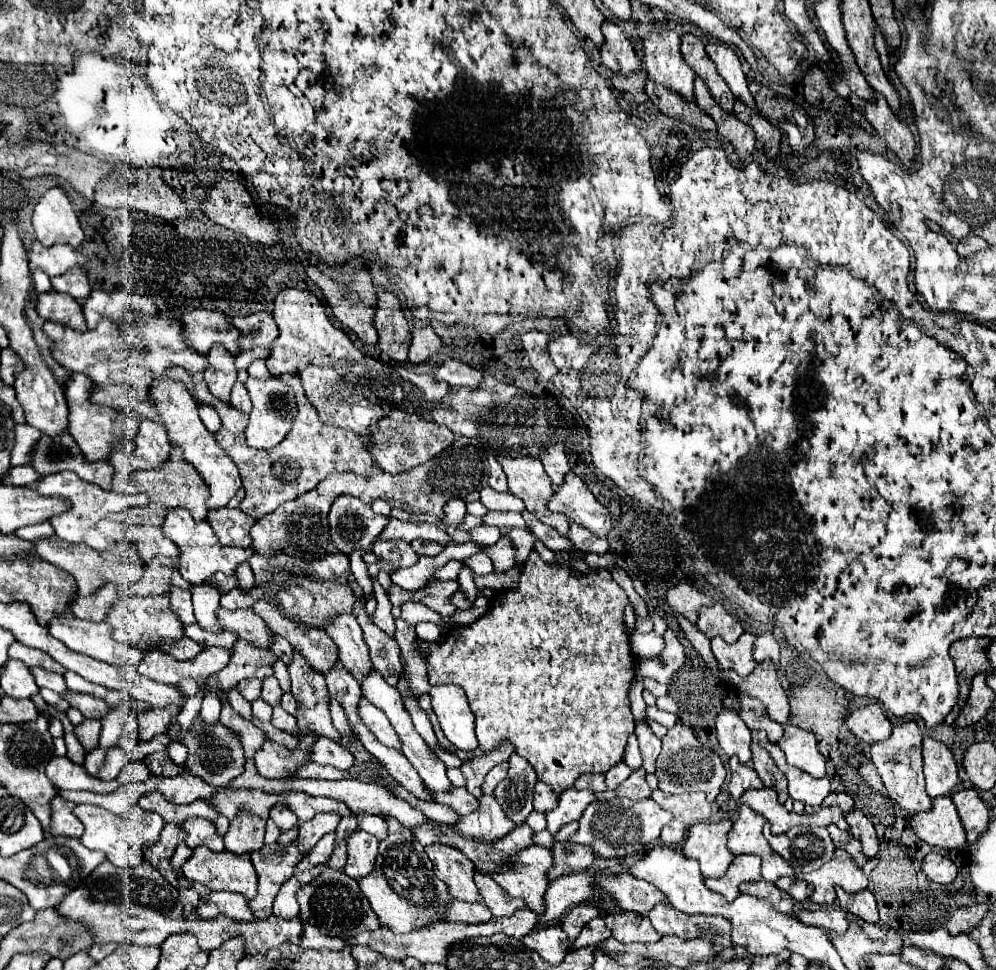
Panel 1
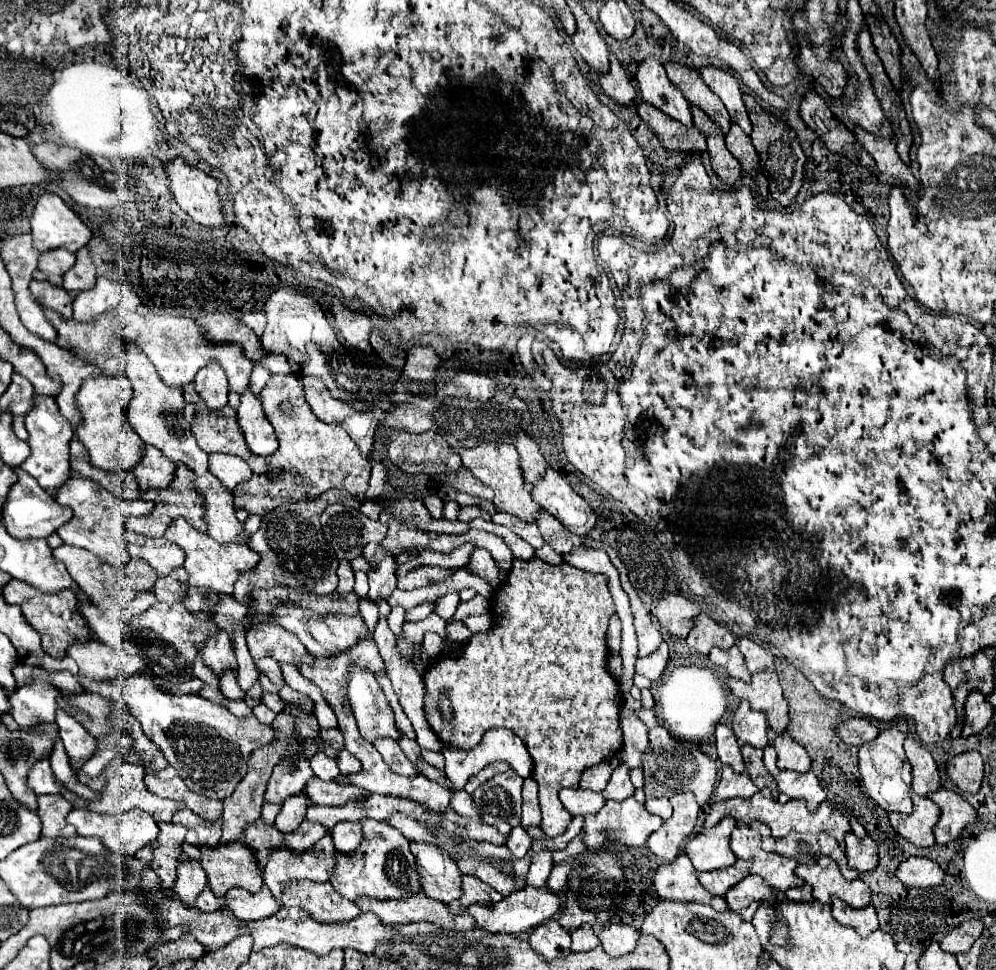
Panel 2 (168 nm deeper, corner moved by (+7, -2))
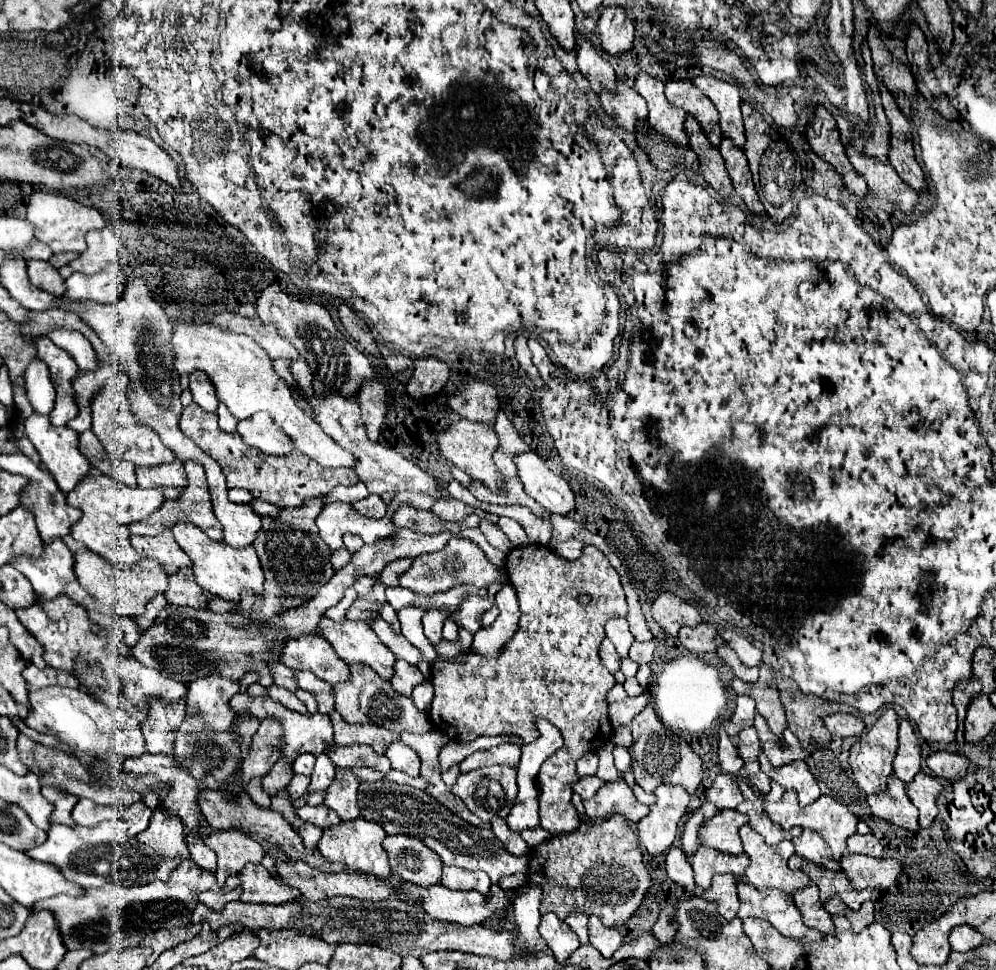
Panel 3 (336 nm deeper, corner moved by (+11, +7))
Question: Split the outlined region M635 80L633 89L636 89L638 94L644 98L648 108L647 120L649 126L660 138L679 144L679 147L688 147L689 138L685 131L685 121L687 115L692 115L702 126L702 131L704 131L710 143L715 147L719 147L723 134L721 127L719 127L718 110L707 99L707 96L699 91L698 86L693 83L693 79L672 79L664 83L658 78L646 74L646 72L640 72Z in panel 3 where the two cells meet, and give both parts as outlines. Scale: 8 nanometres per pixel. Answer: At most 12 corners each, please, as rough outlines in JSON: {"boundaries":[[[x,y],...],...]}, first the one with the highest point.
{"boundaries":[[[640,72],[633,89],[652,131],[688,147],[687,113],[666,99],[665,83]],[[693,79],[665,83],[666,99],[698,120],[719,147],[718,110]]]}

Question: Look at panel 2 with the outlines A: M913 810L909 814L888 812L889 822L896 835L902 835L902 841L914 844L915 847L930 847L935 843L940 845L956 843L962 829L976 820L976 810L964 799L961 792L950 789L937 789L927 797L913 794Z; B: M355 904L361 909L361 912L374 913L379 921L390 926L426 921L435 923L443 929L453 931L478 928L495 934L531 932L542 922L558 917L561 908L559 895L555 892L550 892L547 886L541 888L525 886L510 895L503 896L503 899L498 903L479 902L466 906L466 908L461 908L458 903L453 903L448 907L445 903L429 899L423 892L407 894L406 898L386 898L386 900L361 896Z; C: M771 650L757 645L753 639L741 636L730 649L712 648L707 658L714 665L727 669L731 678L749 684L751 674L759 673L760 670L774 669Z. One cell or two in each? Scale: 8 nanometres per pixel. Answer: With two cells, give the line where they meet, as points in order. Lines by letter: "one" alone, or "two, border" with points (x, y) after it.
A: two, border (927, 798), (938, 808), (937, 820), (931, 828), (936, 842)
B: two, border (448, 907), (447, 909), (456, 915), (468, 915), (475, 927)
C: two, border (736, 643), (744, 659), (750, 674)

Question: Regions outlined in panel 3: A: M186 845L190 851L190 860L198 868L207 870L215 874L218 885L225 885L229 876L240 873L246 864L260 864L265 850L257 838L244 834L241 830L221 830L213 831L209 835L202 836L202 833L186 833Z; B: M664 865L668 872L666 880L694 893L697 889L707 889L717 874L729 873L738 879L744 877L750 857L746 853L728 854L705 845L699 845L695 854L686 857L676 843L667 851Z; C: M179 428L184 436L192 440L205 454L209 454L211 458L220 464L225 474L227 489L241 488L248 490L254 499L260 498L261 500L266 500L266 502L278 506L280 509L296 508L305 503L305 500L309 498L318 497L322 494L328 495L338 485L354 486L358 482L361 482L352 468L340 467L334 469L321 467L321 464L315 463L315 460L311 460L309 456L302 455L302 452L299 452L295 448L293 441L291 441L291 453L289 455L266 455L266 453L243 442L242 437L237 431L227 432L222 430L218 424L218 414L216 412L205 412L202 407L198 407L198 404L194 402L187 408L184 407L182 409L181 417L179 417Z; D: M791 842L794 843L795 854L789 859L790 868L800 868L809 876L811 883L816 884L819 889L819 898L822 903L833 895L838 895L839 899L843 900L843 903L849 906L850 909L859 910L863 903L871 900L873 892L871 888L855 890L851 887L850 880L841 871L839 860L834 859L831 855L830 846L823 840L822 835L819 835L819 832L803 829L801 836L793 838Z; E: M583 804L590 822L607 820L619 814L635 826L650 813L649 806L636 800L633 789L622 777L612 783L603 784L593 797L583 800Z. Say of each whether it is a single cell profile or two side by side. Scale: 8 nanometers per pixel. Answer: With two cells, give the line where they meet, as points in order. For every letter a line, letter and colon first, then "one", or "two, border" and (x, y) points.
A: two, border (203, 836), (203, 842), (216, 857), (216, 866), (213, 872)
B: two, border (689, 857), (688, 861), (692, 869), (694, 885), (697, 888)
C: one
D: two, border (795, 854), (797, 853), (808, 861), (817, 863), (820, 866), (840, 871)
E: one

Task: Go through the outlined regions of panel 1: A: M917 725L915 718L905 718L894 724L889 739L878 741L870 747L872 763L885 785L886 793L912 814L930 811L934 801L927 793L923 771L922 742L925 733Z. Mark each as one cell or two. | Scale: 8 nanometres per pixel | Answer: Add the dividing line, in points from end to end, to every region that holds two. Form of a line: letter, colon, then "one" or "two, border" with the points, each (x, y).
A: one

